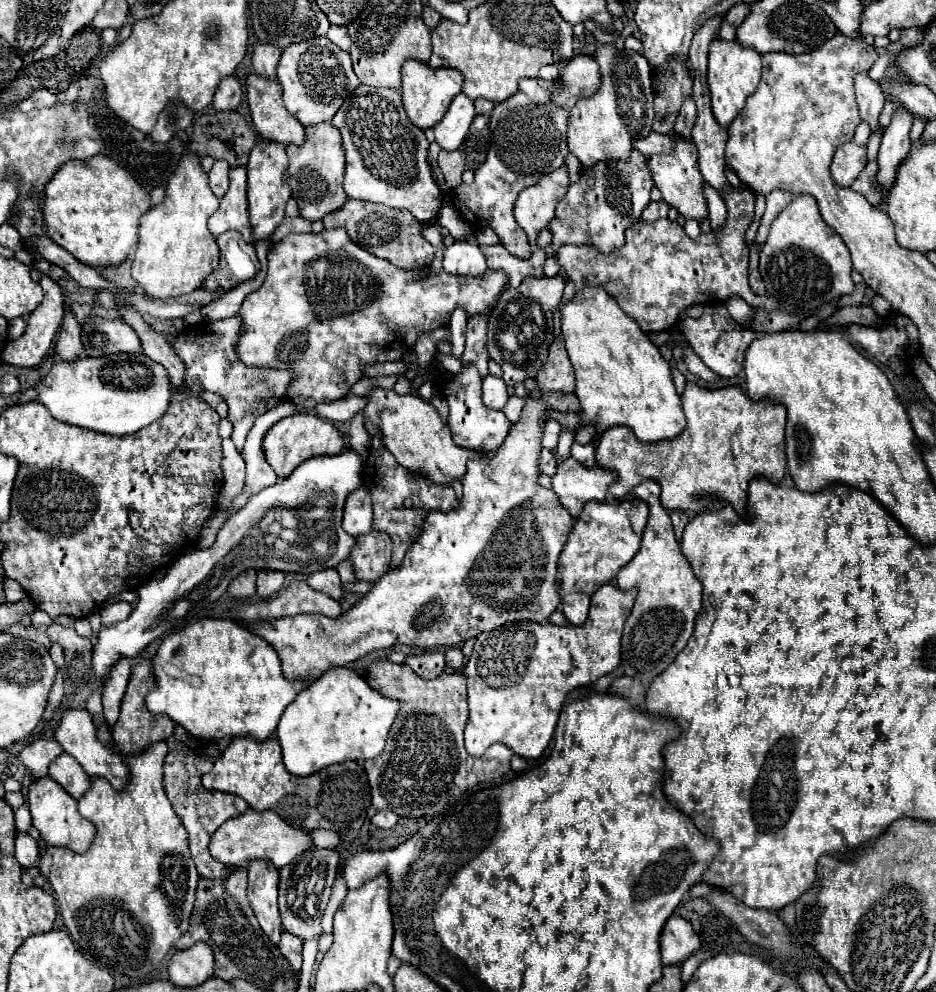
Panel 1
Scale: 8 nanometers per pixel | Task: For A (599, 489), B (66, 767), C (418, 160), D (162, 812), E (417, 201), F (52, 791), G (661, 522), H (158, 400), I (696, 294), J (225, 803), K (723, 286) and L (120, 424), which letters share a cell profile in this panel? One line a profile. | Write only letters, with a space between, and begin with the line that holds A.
A
B
C E
D
F
G
H L
I K
J

